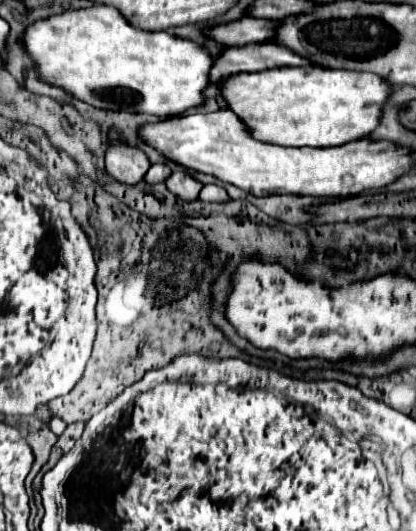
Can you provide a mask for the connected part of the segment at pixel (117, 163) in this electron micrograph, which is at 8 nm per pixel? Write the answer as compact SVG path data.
M111 131L109 135L113 139L113 145L105 155L105 173L123 185L139 183L149 169L149 159L141 149L119 143L115 131Z

